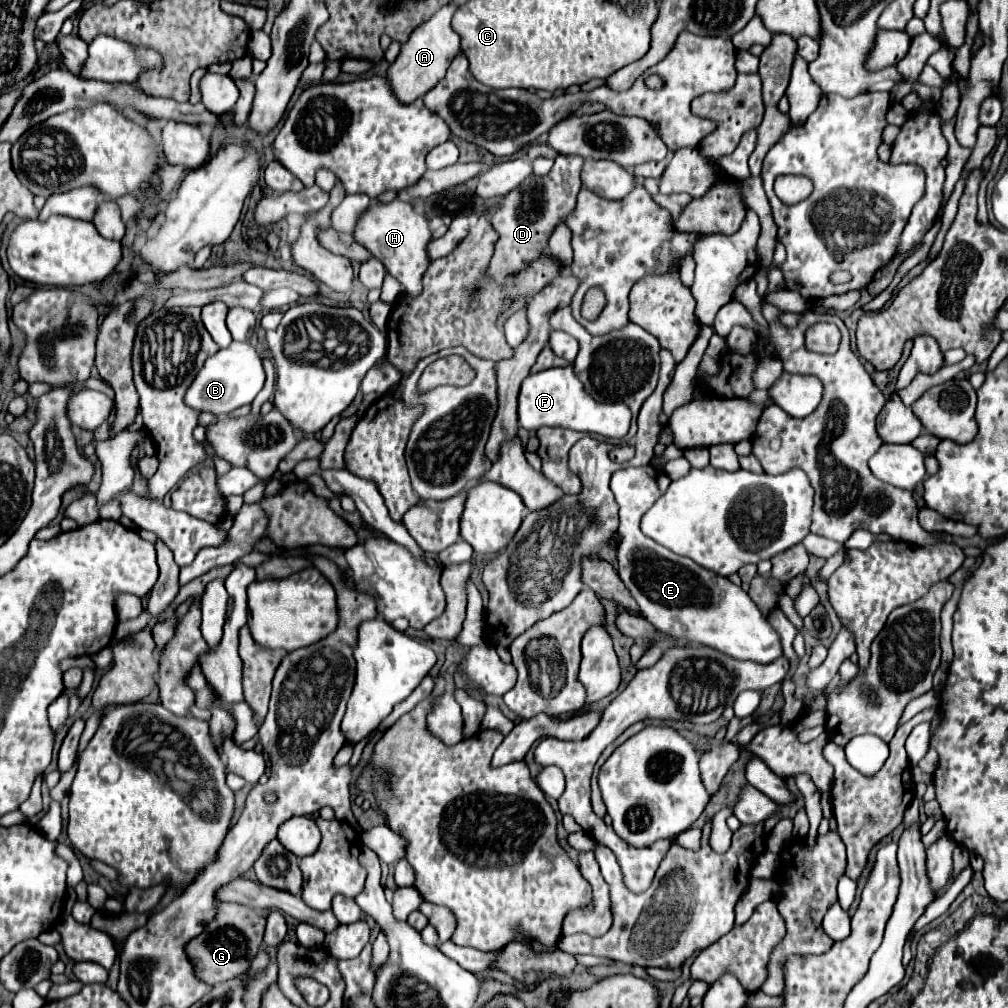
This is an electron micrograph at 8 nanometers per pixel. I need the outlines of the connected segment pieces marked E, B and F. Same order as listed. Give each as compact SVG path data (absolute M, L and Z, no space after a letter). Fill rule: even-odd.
M651 466L625 468L615 472L611 478L611 490L621 508L617 572L631 596L637 600L643 618L659 628L659 632L665 632L677 640L711 646L739 660L769 664L781 658L783 650L779 634L771 628L759 608L755 608L755 602L745 590L741 590L741 586L735 586L729 578L719 578L715 572L701 568L691 558L677 556L641 532L641 516L657 502L667 486L669 478Z
M231 342L227 348L221 348L217 354L205 360L203 368L185 392L185 404L199 412L211 412L221 418L243 404L251 404L263 388L263 382L265 370L259 352L249 342Z
M573 366L549 368L539 374L529 374L519 392L519 426L525 430L537 430L541 426L561 426L589 434L601 434L605 438L623 438L629 432L631 410L625 404L601 404L593 400L581 380L577 378Z

